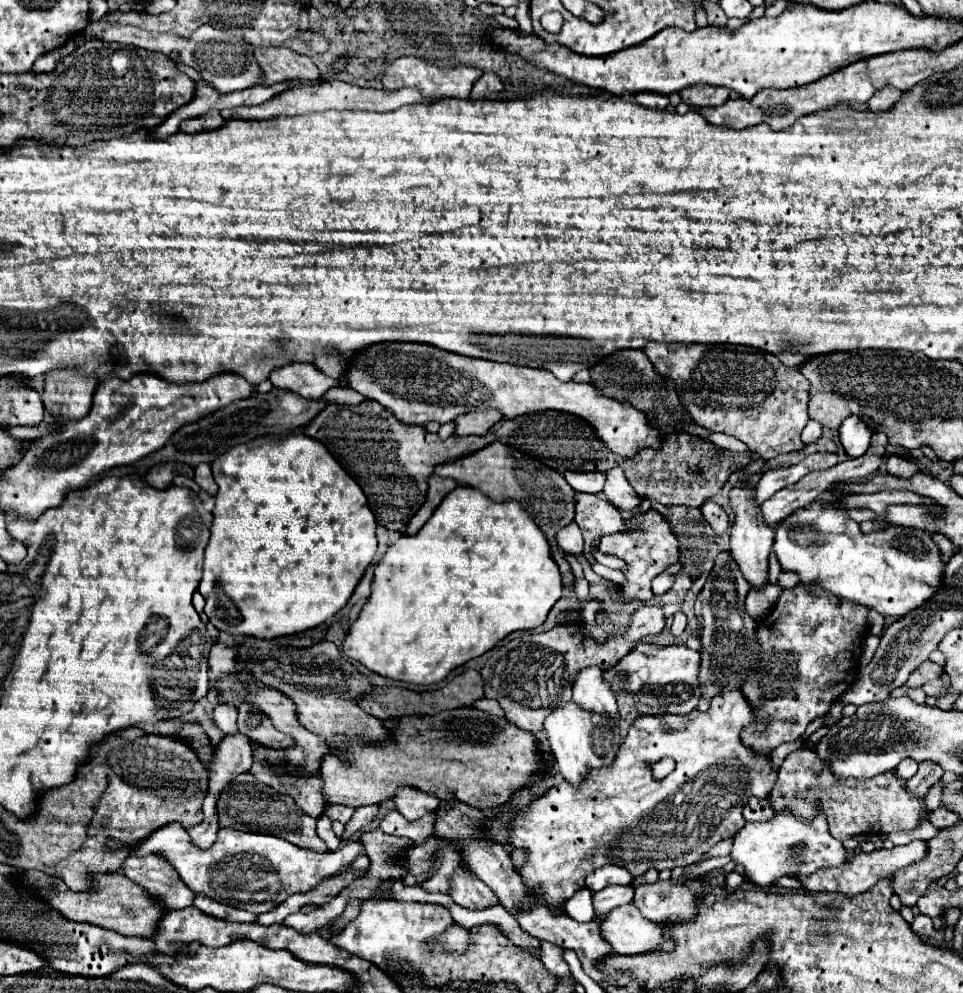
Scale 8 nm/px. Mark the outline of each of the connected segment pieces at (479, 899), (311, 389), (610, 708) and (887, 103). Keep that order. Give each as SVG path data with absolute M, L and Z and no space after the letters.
M456 870L450 878L450 896L458 906L468 910L482 910L498 904L498 896L470 870Z
M288 364L284 368L274 370L270 374L270 380L276 388L292 390L302 398L310 398L310 400L322 398L332 386L336 386L332 378L324 376L312 364Z
M598 666L582 668L578 672L572 686L572 700L590 712L608 714L614 720L620 718L618 708L616 708L616 698Z
M884 86L882 90L878 90L878 94L874 94L874 98L870 98L870 104L868 108L870 110L878 110L878 112L884 112L884 110L890 110L896 100L902 96L900 90L894 90L894 86Z

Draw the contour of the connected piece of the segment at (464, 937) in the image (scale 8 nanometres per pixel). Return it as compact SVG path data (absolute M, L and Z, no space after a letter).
M458 924L448 926L448 930L444 934L440 934L440 942L444 948L454 950L454 952L464 952L468 948L468 940L470 940L470 930L460 928Z

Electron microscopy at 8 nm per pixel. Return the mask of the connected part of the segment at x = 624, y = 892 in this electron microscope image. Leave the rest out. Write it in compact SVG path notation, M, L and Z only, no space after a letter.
M608 886L600 892L596 892L592 896L594 902L594 912L596 912L596 920L602 922L602 918L606 918L606 912L630 904L634 898L634 890L630 886Z

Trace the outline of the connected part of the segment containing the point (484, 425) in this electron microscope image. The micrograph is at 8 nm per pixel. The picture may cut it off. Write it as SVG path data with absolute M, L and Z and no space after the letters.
M390 342L366 348L354 358L348 370L348 386L362 396L380 402L384 408L392 410L398 420L410 426L424 426L430 420L436 420L438 424L454 420L456 436L482 436L502 418L510 420L530 412L558 410L586 420L594 428L598 440L618 456L634 458L644 448L662 448L662 436L650 426L640 410L598 394L592 384L578 384L572 380L560 382L548 370L466 358L436 350L428 344Z

